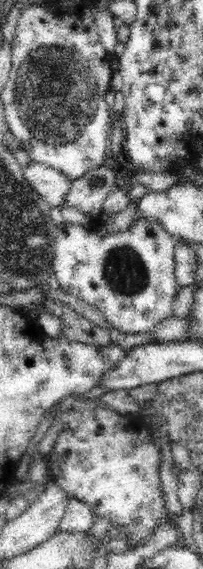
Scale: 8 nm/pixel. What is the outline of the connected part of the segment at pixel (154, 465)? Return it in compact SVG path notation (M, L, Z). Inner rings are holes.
M80 394L63 398L55 408L60 411L60 417L69 428L59 434L52 451L42 457L47 462L50 478L55 484L63 488L71 499L81 500L87 506L93 507L96 519L109 519L112 527L126 527L123 534L128 539L129 549L137 549L149 541L157 525L171 523L171 515L164 506L165 500L159 479L161 452L151 443L151 435L145 425L143 429L127 429L131 425L129 415L122 415L111 407L100 406L98 402L97 398L81 401Z

